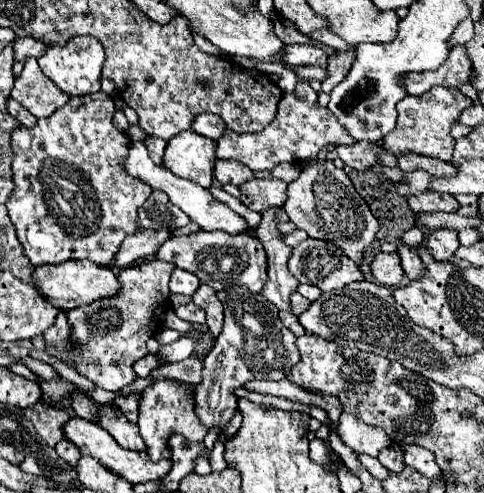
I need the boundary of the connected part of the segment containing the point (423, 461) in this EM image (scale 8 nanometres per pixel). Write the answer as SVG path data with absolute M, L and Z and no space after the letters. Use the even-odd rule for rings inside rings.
M406 445L404 447L403 462L406 466L416 469L422 477L438 477L440 467L434 461L434 455L422 447Z

